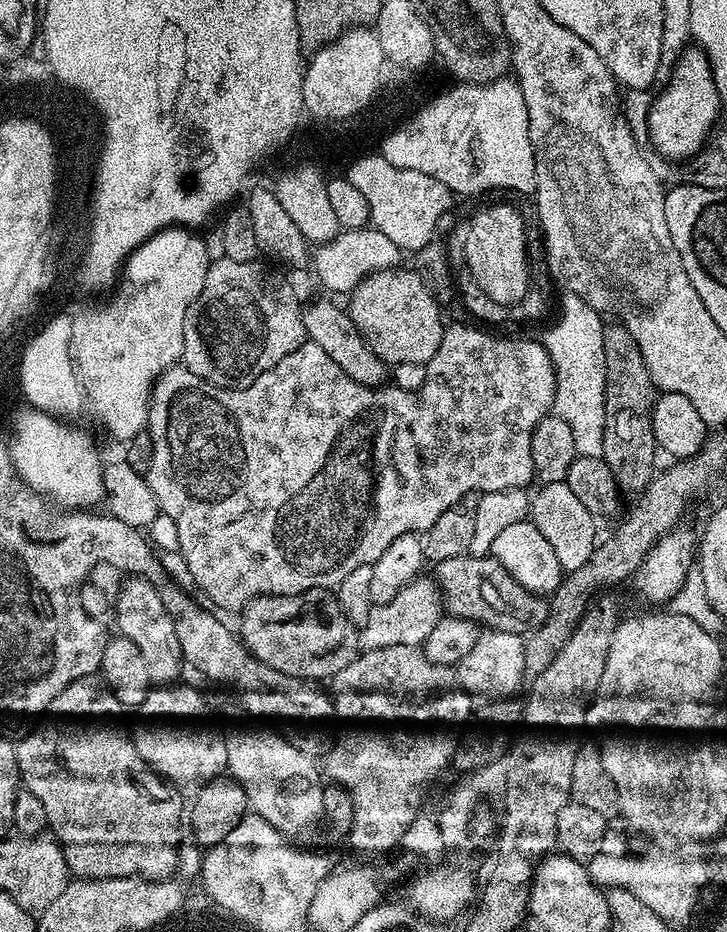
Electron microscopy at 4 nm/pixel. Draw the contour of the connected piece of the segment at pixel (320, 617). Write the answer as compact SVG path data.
M312 588L309 592L300 592L296 596L258 596L245 604L239 613L241 616L238 632L250 655L270 670L282 670L282 674L313 682L331 681L338 674L338 670L346 670L346 666L350 666L350 662L358 655L357 625L352 625L355 623L332 602L322 605L316 612L320 596L321 589Z

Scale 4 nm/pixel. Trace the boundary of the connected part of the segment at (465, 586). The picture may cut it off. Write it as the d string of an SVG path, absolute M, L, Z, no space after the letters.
M467 554L458 558L446 558L435 565L434 579L440 589L443 607L447 615L456 616L458 619L472 620L477 626L484 625L498 632L514 632L527 634L548 617L549 601L542 596L535 596L527 592L518 582L510 578L510 574L499 562L488 556L469 556Z

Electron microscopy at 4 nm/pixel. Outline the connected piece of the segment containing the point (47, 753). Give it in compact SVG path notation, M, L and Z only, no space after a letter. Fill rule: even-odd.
M99 675L83 676L70 682L70 686L54 698L50 709L52 720L15 741L18 780L42 802L47 827L63 845L65 861L73 877L166 880L177 871L177 852L182 845L180 820L182 824L186 816L186 800L184 804L180 797L183 795L160 773L149 768L138 754L135 739L116 725L120 712L122 705Z

